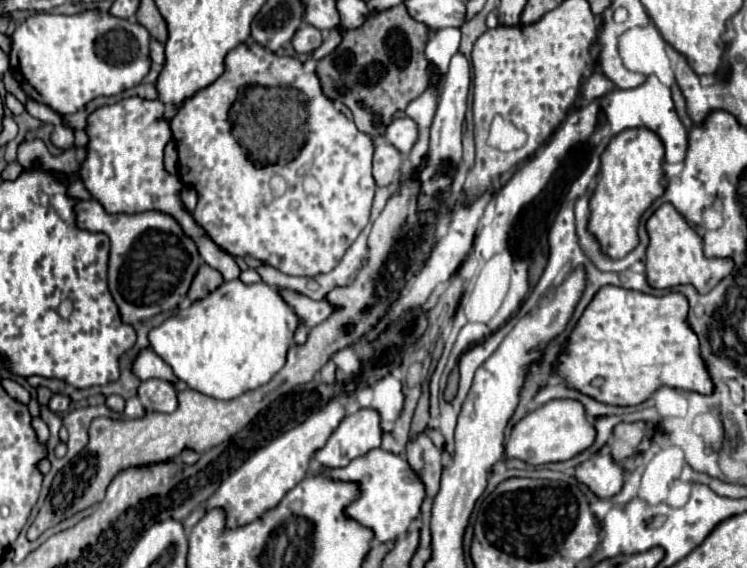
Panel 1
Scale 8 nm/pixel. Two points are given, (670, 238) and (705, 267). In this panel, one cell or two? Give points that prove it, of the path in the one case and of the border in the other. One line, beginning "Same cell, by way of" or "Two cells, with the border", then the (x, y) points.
Same cell, by way of (697, 251)

